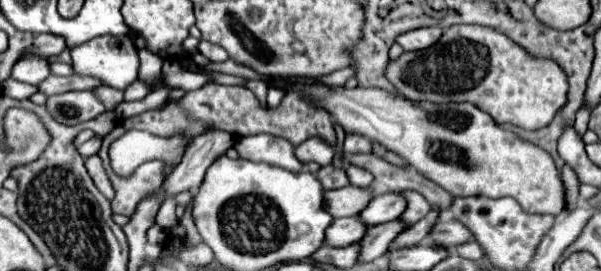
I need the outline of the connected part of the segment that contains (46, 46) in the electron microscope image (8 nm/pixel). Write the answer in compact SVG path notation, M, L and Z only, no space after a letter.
M37 34L35 44L25 54L39 54L39 56L59 56L65 50L65 40L55 34Z

